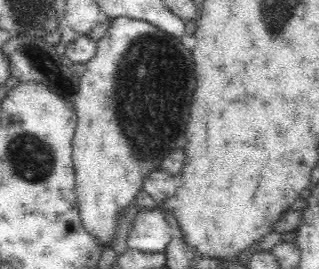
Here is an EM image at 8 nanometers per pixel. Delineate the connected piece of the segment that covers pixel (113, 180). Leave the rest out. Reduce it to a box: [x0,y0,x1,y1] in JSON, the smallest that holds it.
[71,18,196,249]

